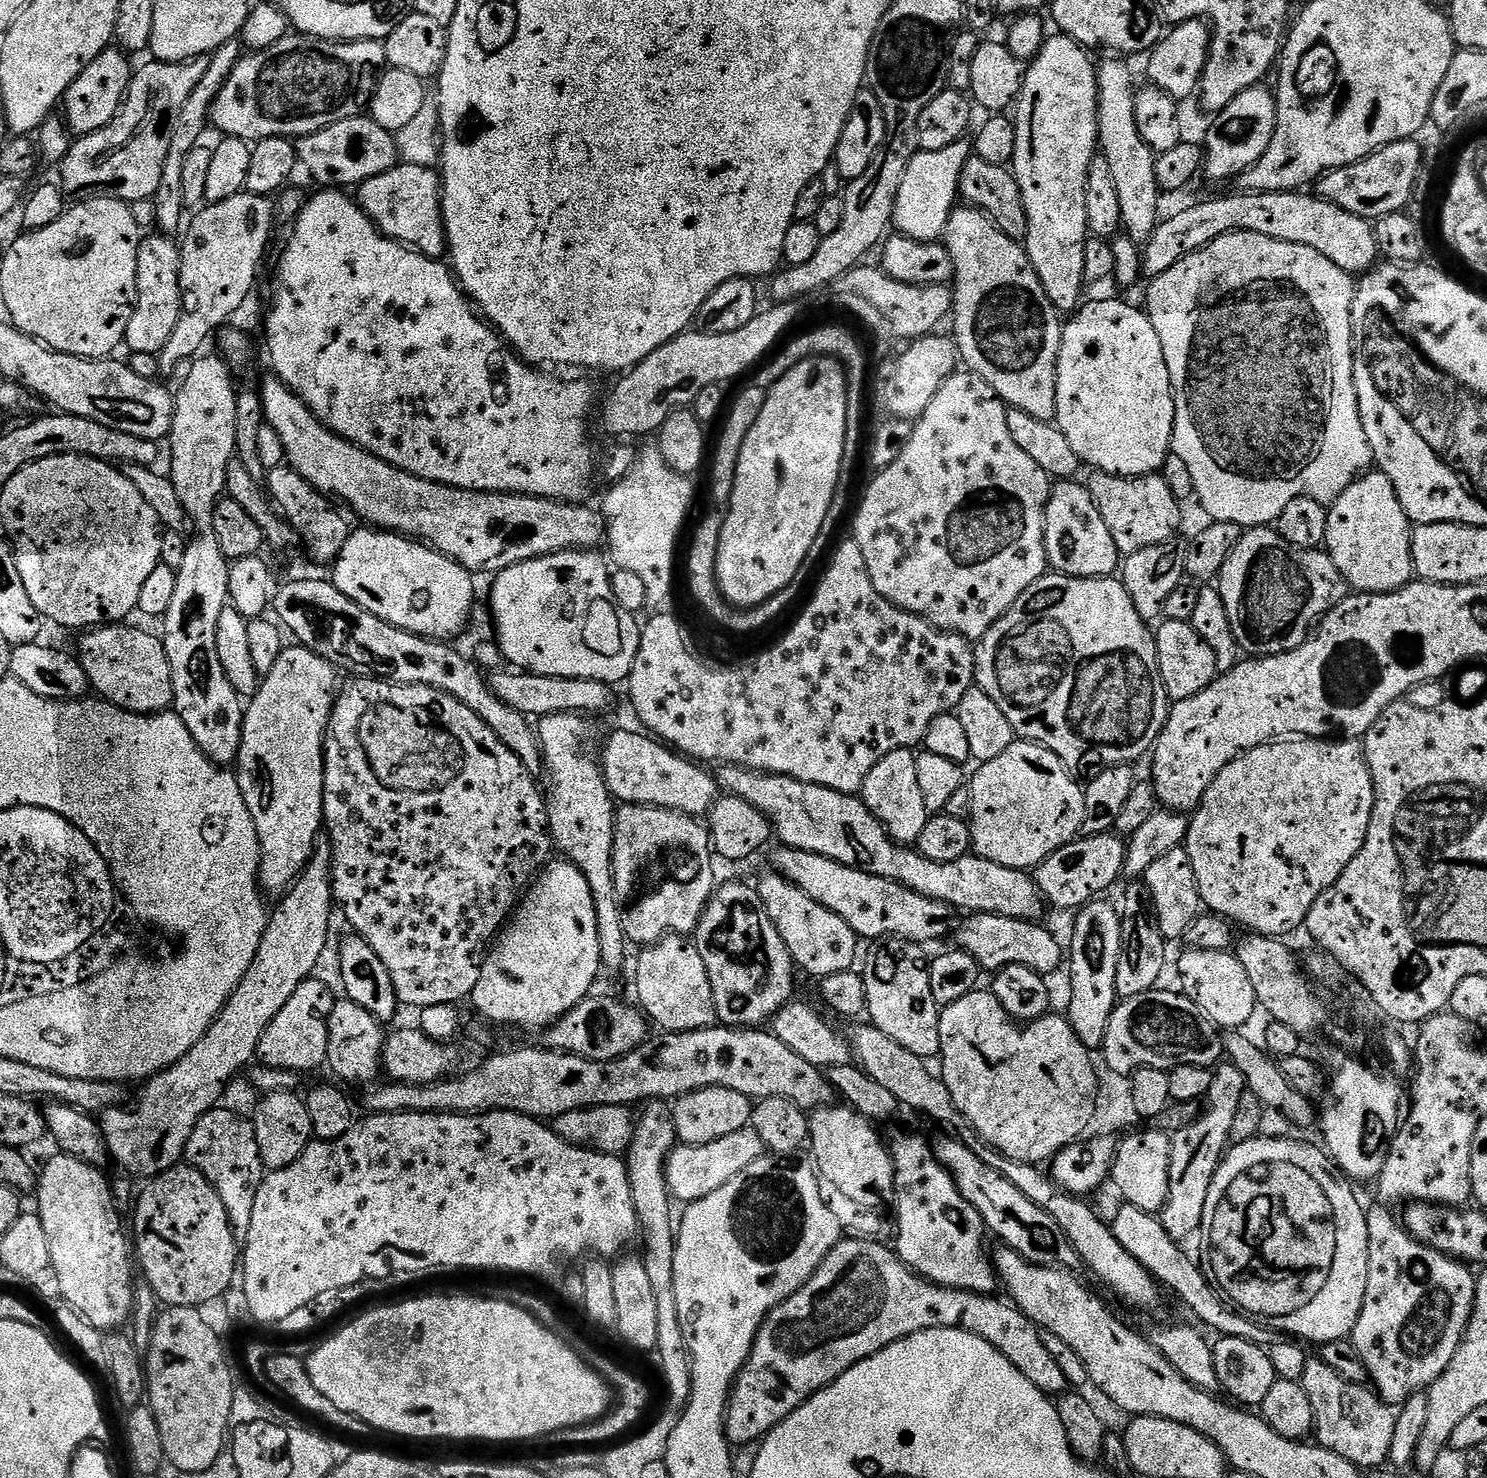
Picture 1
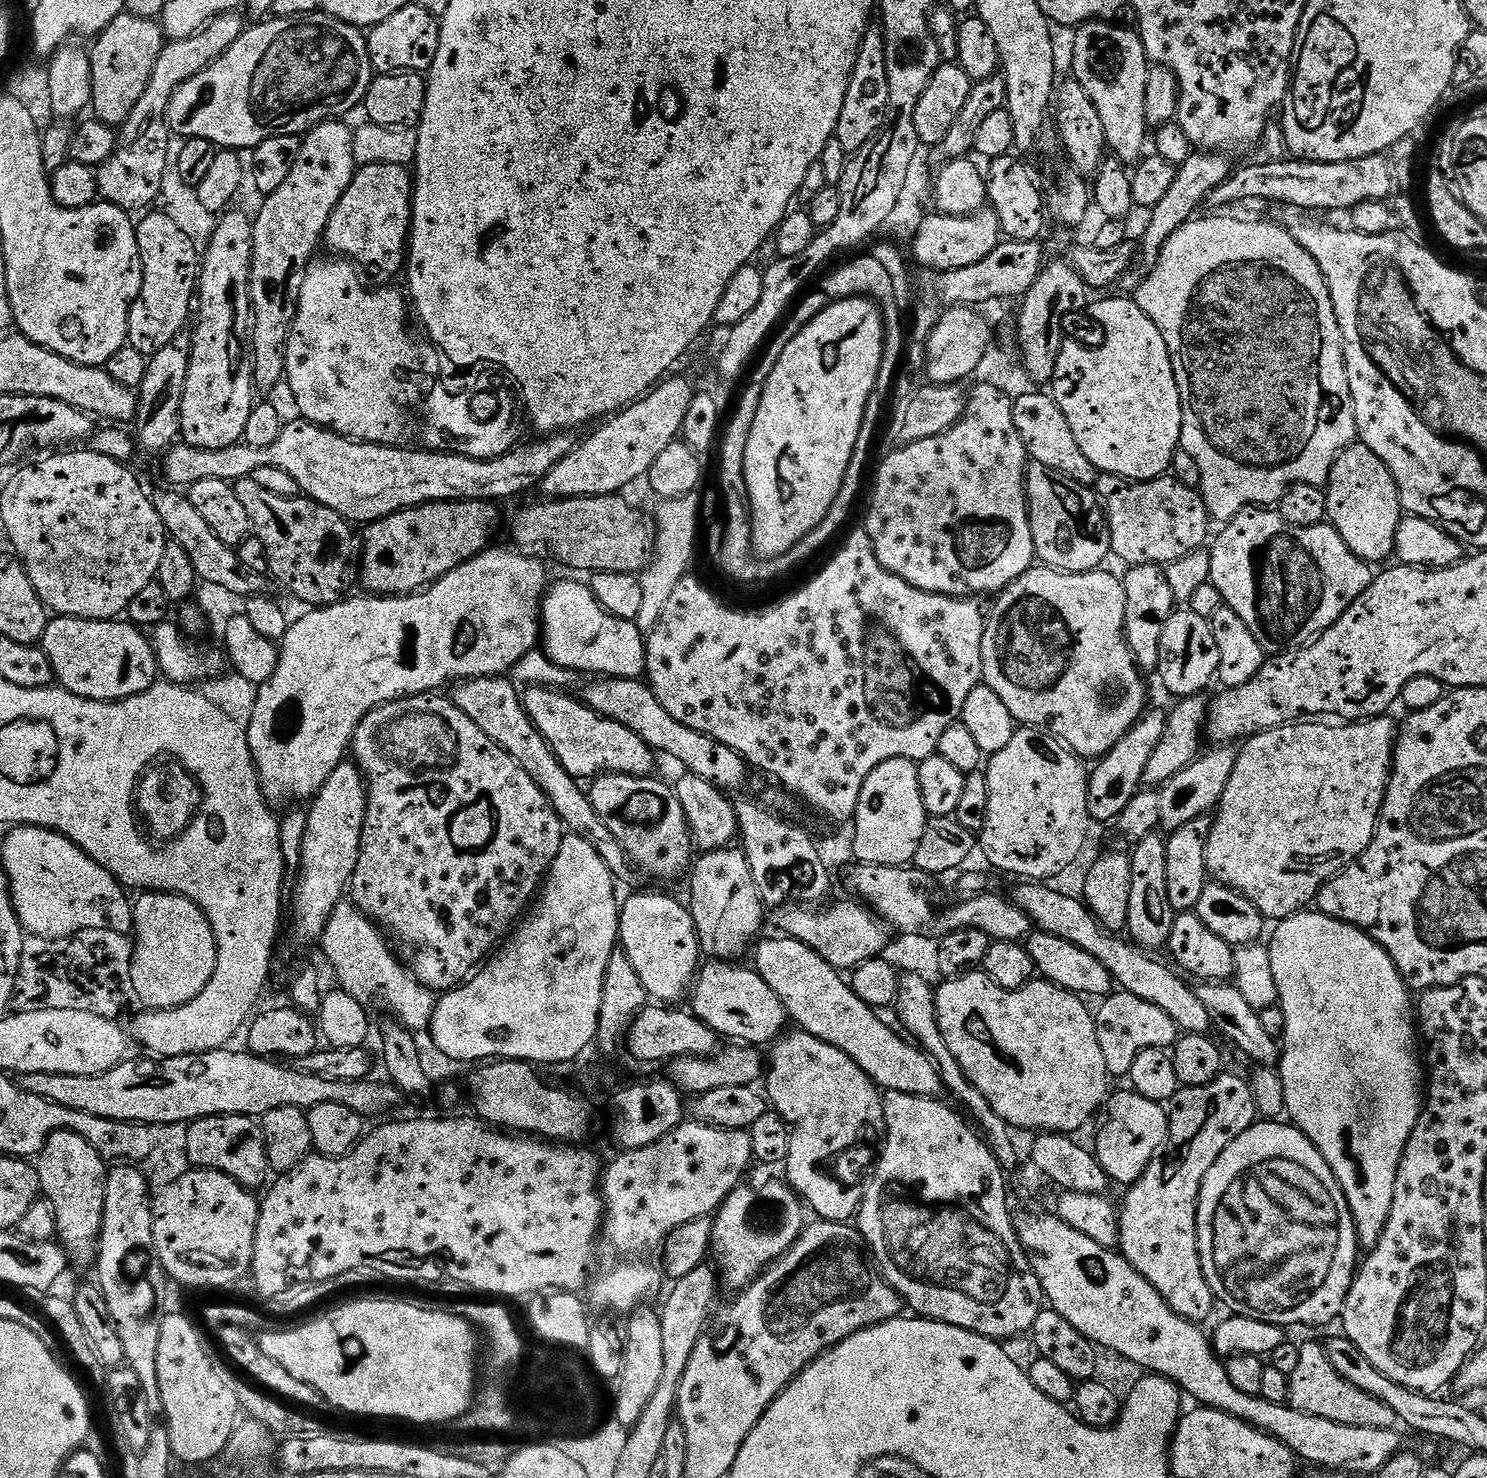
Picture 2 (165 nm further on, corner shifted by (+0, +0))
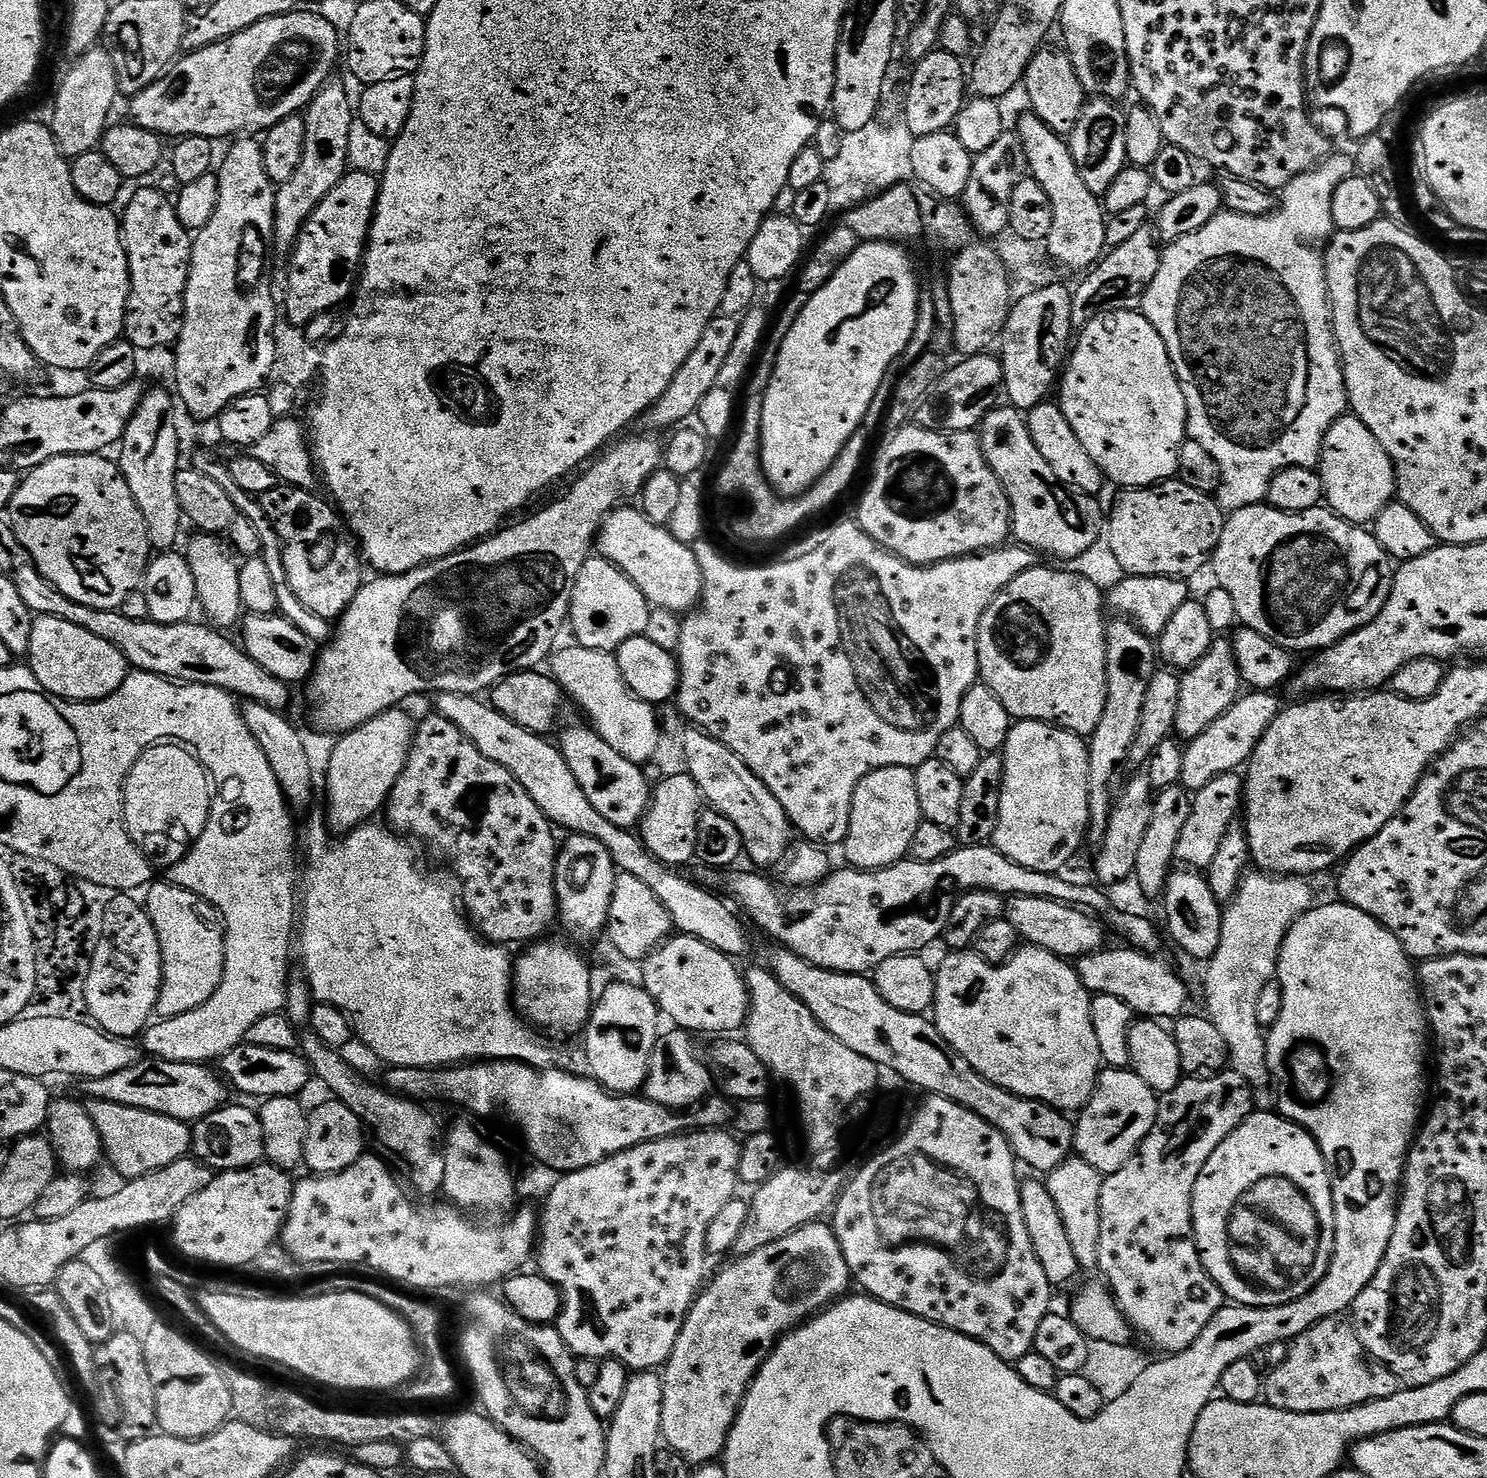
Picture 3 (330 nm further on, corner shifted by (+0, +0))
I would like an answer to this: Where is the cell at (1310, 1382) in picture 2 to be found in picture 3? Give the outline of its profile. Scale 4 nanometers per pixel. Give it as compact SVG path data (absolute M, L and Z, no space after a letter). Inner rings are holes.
M1347 1319L1318 1322L1290 1345L1289 1358L1273 1367L1262 1384L1263 1399L1278 1410L1298 1414L1337 1412L1390 1398L1402 1387L1400 1379L1386 1365L1369 1356Z

